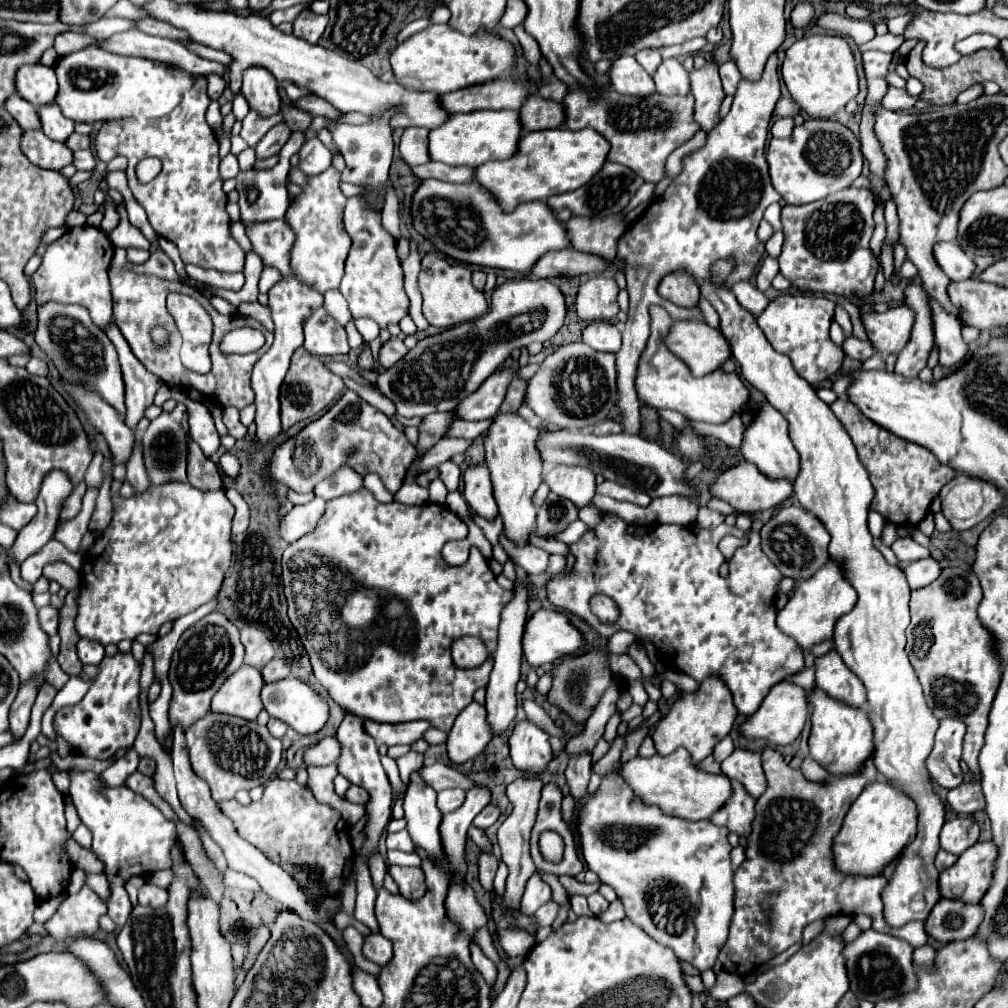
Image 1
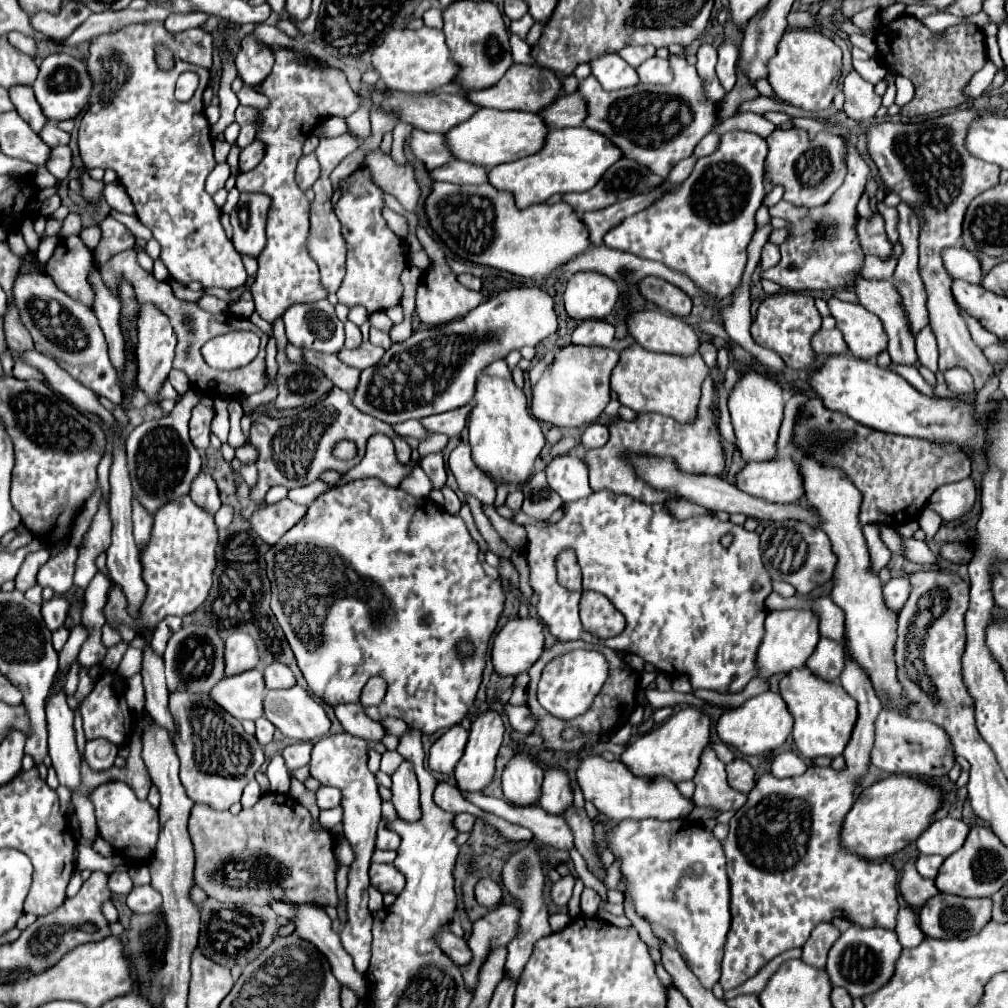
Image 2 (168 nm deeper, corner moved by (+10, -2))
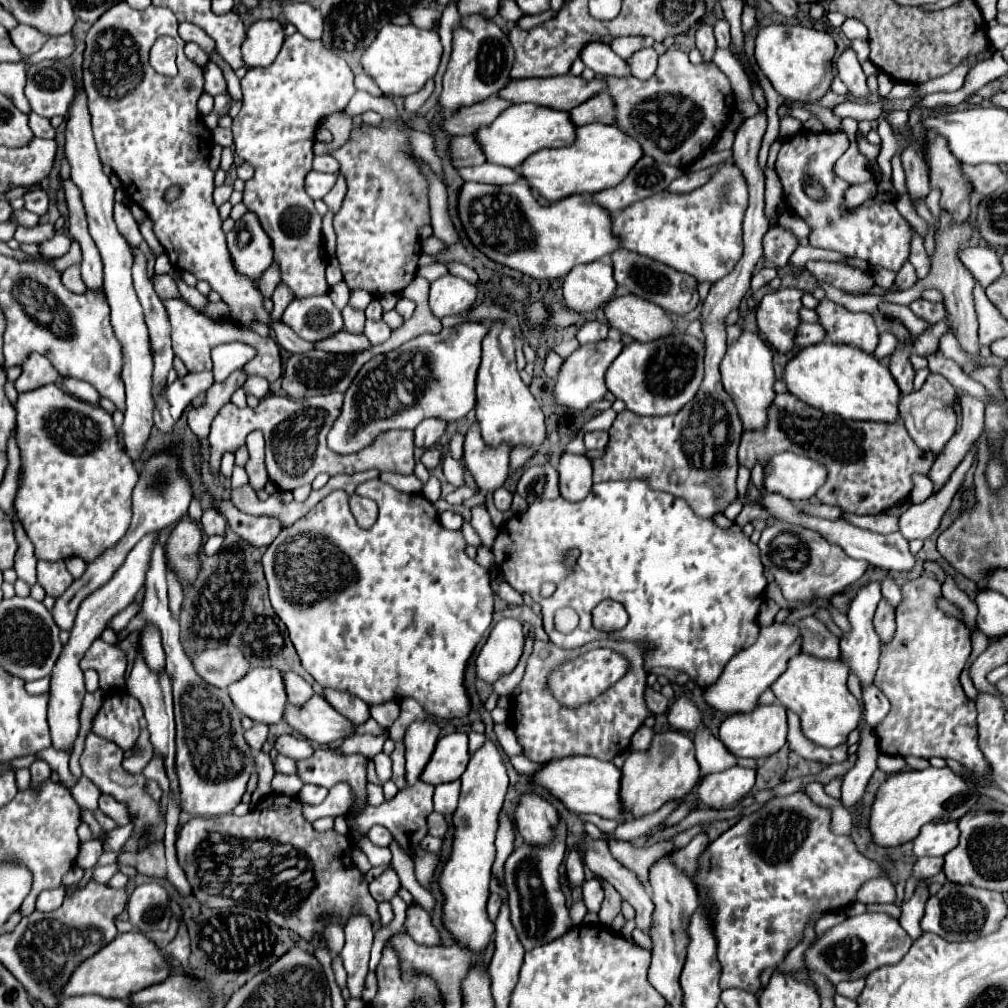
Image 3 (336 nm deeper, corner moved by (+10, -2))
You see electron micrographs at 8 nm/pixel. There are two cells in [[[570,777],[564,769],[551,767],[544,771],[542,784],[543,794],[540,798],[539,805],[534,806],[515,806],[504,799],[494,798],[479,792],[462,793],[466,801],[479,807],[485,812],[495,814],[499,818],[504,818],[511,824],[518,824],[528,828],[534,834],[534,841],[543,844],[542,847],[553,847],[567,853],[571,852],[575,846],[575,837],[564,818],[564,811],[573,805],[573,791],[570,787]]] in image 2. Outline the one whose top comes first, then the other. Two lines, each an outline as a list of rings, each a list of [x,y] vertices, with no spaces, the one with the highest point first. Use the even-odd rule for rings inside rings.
[[[551,767],[544,771],[543,794],[539,805],[547,814],[564,816],[564,811],[573,805],[573,791],[569,779],[566,771],[559,767]]]
[[[479,792],[462,793],[462,796],[485,812],[528,828],[534,834],[534,841],[543,844],[542,847],[553,847],[567,853],[576,848],[574,834],[564,816],[547,814],[541,805],[515,806],[504,799]]]

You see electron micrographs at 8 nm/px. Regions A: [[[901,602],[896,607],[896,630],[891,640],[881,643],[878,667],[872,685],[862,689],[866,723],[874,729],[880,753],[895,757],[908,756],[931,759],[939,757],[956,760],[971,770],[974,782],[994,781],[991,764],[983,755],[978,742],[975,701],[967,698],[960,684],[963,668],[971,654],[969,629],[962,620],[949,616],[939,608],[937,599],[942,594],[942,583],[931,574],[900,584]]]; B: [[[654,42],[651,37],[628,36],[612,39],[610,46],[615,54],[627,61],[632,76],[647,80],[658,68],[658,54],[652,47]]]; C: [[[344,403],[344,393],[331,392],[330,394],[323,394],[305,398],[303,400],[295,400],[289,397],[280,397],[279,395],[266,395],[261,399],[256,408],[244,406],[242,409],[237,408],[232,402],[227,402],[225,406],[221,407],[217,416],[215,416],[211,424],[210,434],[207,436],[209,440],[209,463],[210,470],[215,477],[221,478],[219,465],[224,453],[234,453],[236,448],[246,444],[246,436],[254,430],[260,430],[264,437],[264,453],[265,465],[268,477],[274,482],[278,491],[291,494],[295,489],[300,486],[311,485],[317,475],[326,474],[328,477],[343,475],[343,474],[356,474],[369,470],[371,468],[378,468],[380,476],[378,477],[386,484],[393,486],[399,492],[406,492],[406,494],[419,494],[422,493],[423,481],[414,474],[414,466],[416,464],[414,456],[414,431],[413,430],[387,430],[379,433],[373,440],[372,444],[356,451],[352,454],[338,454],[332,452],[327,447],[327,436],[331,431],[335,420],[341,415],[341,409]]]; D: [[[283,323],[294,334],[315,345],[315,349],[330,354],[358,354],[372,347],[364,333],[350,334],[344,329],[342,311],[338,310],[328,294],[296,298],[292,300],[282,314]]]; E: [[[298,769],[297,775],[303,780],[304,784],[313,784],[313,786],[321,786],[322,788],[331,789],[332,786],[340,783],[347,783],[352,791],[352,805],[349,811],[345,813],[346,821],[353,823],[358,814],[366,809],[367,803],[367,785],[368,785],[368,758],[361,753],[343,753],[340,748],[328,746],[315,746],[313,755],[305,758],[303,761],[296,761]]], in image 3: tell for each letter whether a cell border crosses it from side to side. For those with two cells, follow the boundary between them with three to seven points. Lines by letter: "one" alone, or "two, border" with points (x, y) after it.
A: two, border (872, 685), (889, 702), (889, 709), (885, 717), (876, 726), (876, 729)
B: two, border (651, 47), (640, 49), (625, 60)
C: two, border (380, 473), (383, 470), (387, 470), (413, 474)
D: two, border (343, 328), (340, 332), (333, 333), (314, 344)
E: one

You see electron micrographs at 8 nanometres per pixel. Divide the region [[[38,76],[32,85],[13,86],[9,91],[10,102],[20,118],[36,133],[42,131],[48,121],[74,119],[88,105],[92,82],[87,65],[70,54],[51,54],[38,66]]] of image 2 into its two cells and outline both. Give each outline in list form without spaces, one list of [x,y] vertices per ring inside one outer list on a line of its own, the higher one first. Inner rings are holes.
[[[51,54],[38,66],[38,76],[32,84],[35,99],[39,102],[48,121],[74,119],[88,105],[92,82],[87,65],[81,59],[70,54]]]
[[[32,85],[13,86],[8,91],[10,102],[13,103],[20,118],[23,118],[23,121],[27,122],[36,133],[42,131],[43,125],[48,122],[48,118],[45,117],[39,102],[35,99]]]

